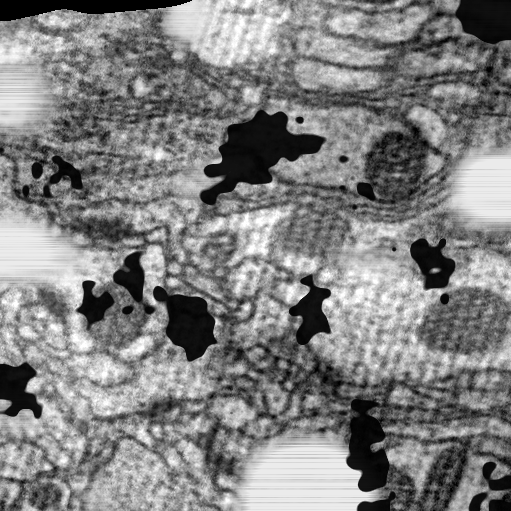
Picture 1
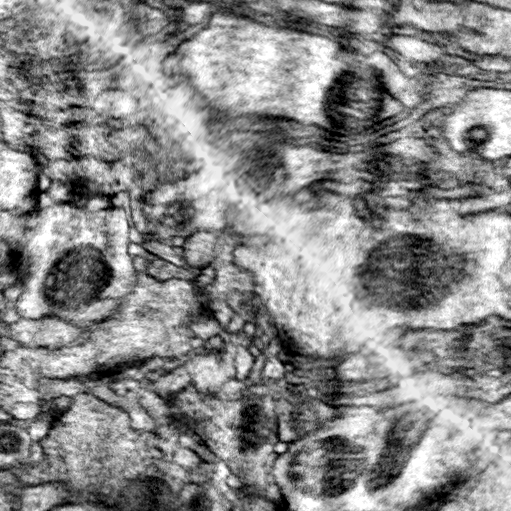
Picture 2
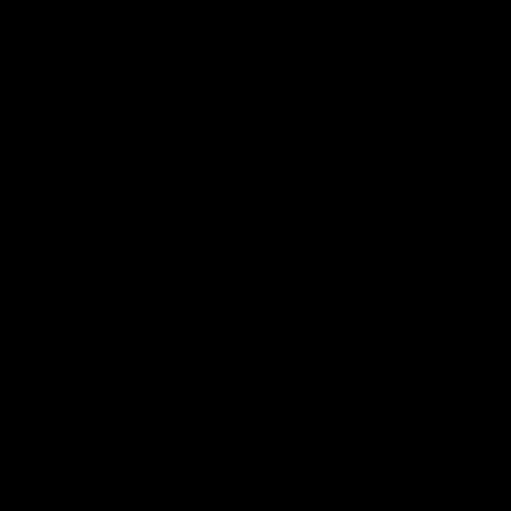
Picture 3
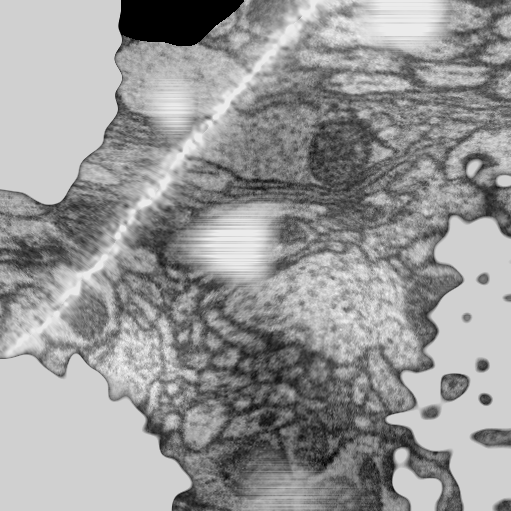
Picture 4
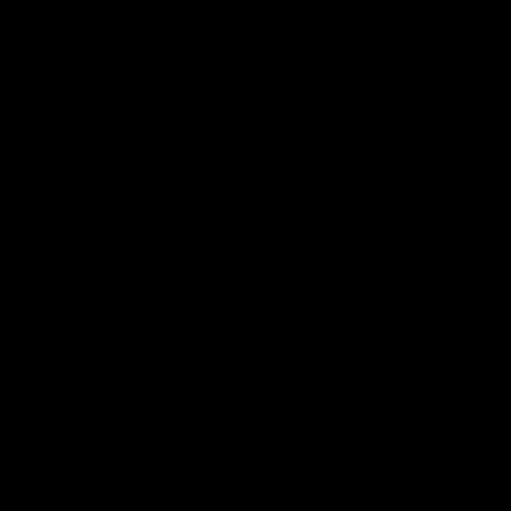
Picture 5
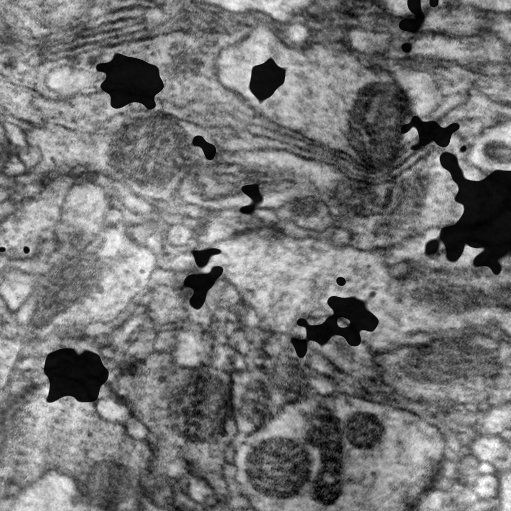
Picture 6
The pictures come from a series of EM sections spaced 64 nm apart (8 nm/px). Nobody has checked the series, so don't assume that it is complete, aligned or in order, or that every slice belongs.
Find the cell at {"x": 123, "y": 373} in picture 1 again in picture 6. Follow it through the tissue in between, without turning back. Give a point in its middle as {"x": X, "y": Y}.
{"x": 16, "y": 287}

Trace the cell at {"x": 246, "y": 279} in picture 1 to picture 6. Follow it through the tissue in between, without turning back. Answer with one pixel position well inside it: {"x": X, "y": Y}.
{"x": 178, "y": 236}

